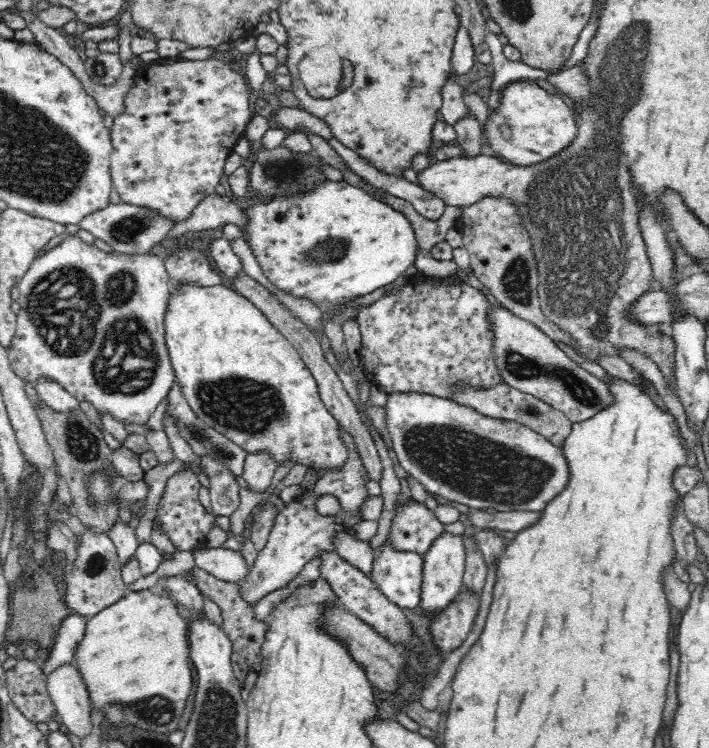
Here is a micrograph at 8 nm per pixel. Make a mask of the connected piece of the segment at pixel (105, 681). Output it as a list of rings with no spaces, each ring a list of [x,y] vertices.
[[[130,590],[112,606],[85,619],[84,624],[86,632],[74,652],[74,664],[77,665],[87,690],[90,690],[88,694],[91,704],[97,708],[102,706],[100,710],[104,710],[106,718],[110,720],[108,722],[104,718],[107,725],[120,726],[120,722],[124,720],[130,726],[151,732],[177,731],[182,712],[194,688],[194,670],[190,662],[190,620],[179,602],[172,597],[172,591]]]

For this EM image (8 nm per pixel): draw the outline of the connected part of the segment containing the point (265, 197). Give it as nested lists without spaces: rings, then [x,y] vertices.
[[[261,143],[252,146],[252,152],[248,158],[248,174],[250,181],[250,193],[248,198],[259,200],[261,204],[268,204],[274,198],[290,198],[298,194],[306,194],[310,190],[316,190],[320,184],[328,182],[328,176],[324,174],[324,162],[314,152],[294,152],[288,146],[277,146],[276,148],[264,147]]]

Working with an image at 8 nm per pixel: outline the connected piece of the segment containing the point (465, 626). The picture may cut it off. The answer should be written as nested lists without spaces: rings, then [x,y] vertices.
[[[463,589],[452,604],[436,616],[430,626],[436,648],[444,652],[457,649],[467,638],[478,616],[480,597],[476,591]]]

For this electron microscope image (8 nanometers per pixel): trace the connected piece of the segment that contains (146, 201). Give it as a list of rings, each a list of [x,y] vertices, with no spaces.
[[[206,59],[206,60],[185,60],[175,61],[173,64],[156,64],[144,63],[142,68],[136,68],[136,76],[134,76],[134,88],[128,92],[126,96],[126,112],[122,116],[113,119],[112,127],[109,129],[111,141],[112,141],[112,154],[110,156],[110,168],[112,173],[112,180],[114,186],[122,201],[134,205],[148,205],[150,208],[160,209],[162,215],[166,217],[172,217],[176,219],[176,228],[168,234],[166,239],[175,239],[184,234],[184,232],[200,232],[200,230],[212,230],[212,228],[218,228],[218,226],[228,226],[228,224],[234,224],[240,232],[242,237],[247,243],[249,242],[249,234],[246,233],[248,228],[248,222],[250,217],[246,213],[246,203],[244,201],[228,198],[228,196],[220,196],[216,194],[214,188],[219,184],[219,180],[223,174],[222,168],[225,160],[230,153],[234,150],[236,141],[242,140],[246,126],[250,121],[250,109],[249,109],[249,91],[248,85],[244,83],[244,77],[242,74],[233,70],[233,67],[222,62],[220,59]]]

